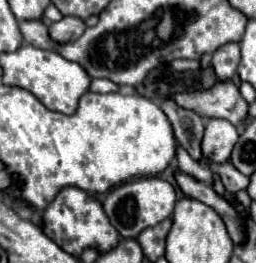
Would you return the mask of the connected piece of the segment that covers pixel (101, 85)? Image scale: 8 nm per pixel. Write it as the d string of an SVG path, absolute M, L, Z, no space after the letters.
M99 78L99 80L93 80L91 82L91 86L89 86L89 90L91 92L117 92L119 90L119 86L117 84L113 84L111 80L105 80L105 78Z

